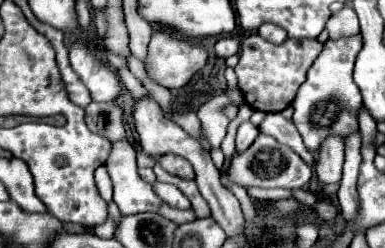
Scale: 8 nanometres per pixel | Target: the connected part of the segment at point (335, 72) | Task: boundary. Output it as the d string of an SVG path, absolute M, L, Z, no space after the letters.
M361 34L327 40L323 44L321 54L315 58L311 68L307 70L307 80L301 84L295 100L293 100L293 124L297 126L305 146L309 152L317 152L323 144L323 140L331 134L343 134L343 140L347 136L359 132L359 110L363 110L361 92L359 86L353 82L353 62L359 50L363 48Z

